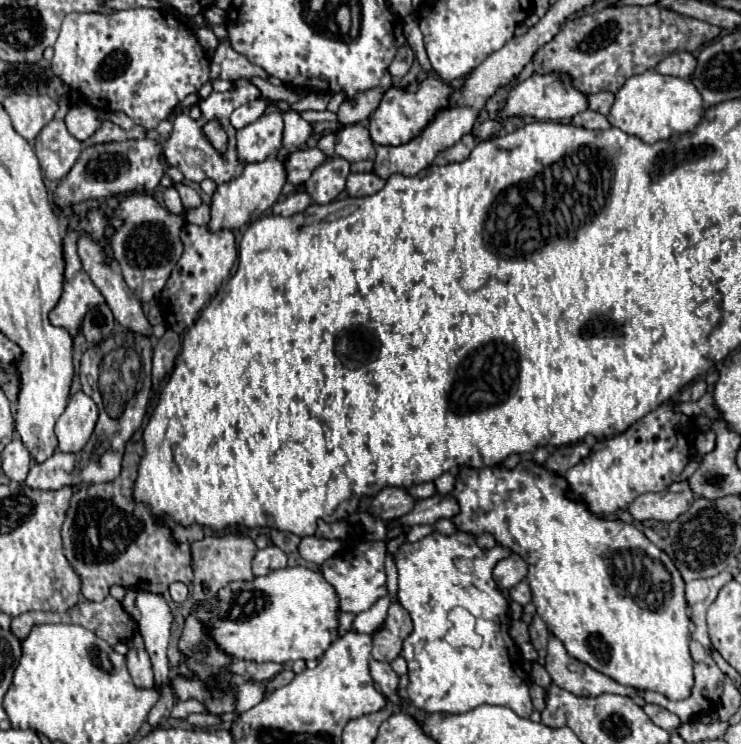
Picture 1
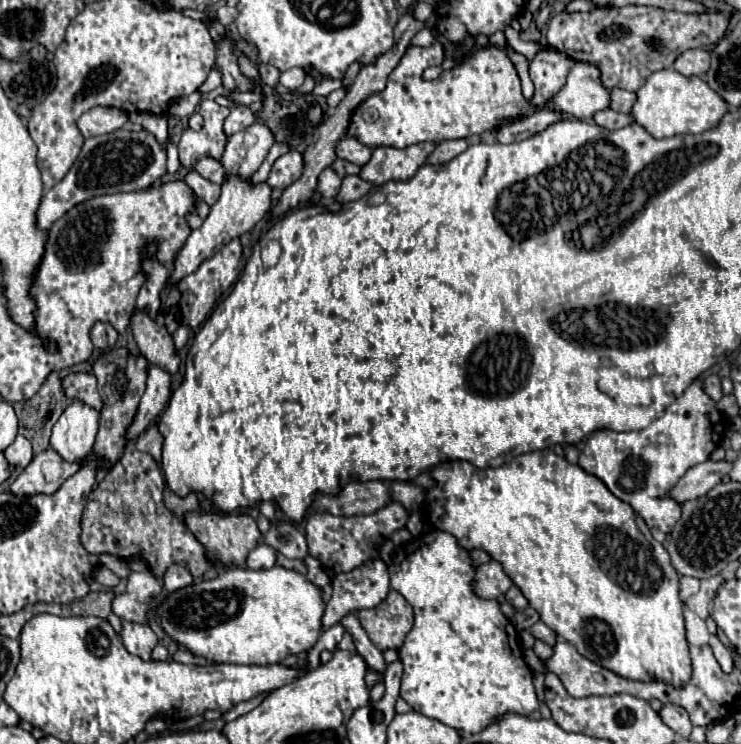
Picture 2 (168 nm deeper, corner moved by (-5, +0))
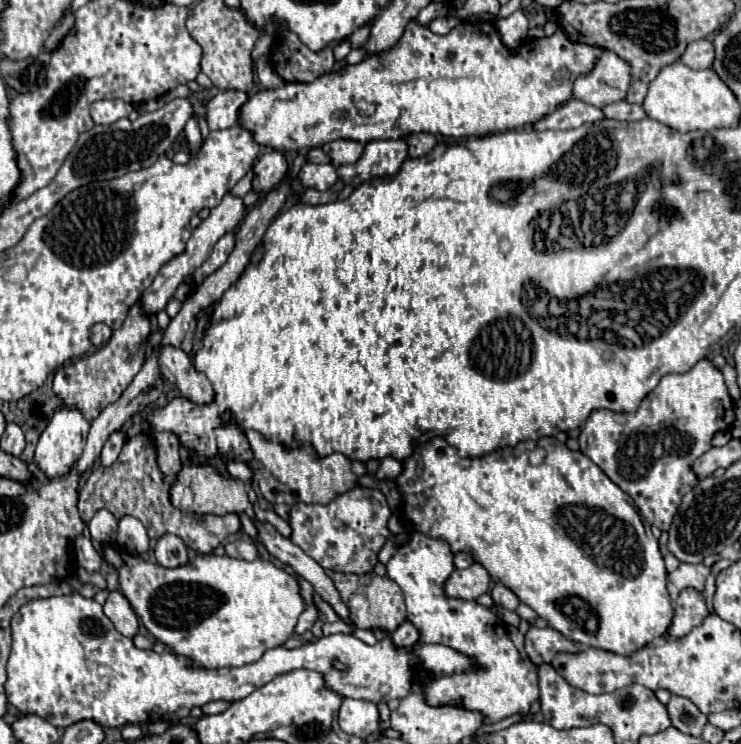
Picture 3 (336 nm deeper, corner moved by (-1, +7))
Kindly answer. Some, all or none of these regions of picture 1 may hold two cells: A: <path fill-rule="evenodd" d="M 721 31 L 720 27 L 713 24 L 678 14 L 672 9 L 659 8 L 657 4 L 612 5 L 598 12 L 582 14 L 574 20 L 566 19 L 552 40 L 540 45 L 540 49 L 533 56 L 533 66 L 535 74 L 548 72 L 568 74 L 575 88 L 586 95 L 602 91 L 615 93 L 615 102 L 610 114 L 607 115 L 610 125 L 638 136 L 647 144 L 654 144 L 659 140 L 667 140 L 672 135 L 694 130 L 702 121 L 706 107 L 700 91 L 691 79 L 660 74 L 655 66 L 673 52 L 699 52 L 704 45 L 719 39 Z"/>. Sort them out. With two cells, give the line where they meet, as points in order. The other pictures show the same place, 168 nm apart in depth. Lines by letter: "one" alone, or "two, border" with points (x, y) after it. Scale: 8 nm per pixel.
A: two, border (654, 69), (647, 69), (643, 73), (632, 75), (616, 93)

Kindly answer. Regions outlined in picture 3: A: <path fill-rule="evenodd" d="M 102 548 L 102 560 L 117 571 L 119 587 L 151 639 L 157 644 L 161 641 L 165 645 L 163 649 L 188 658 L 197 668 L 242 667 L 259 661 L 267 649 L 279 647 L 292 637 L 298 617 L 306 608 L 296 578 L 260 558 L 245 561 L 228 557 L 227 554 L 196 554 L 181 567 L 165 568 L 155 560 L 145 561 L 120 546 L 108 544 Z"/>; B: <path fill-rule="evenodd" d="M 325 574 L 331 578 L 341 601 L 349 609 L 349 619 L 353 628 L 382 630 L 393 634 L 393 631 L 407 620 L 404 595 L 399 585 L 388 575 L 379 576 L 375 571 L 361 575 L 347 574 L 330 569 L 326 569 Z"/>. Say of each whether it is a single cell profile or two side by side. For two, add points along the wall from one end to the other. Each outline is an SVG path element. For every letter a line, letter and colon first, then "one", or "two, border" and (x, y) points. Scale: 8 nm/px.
A: one
B: one

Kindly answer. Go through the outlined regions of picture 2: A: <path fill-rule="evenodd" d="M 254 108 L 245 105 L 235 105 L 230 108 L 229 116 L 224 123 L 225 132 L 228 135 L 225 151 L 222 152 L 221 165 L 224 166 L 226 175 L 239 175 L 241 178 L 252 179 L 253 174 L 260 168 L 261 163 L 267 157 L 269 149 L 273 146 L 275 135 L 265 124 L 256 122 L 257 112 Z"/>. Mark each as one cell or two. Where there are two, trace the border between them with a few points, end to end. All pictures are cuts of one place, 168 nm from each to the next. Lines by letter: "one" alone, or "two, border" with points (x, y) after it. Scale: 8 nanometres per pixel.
A: two, border (255, 122), (241, 129), (228, 136)

